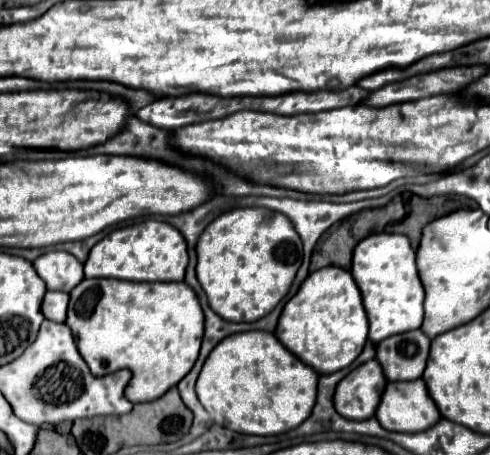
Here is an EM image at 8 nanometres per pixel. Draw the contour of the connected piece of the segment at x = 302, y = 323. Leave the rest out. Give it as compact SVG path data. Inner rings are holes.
M324 267L324 269L310 273L308 279L300 285L298 293L284 305L274 335L288 351L292 351L300 361L314 367L320 375L336 373L348 367L362 353L364 343L368 339L368 319L362 307L362 295L352 275L340 267Z

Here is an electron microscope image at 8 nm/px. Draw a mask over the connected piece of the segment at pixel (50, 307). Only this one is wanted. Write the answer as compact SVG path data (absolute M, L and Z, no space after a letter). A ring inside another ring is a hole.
M46 291L44 301L42 301L42 313L46 319L64 323L66 319L66 307L68 307L68 293L62 291Z

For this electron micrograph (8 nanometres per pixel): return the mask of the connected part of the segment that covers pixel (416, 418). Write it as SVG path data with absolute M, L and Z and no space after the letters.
M422 379L388 383L376 411L376 419L388 431L418 433L440 419L440 411Z

